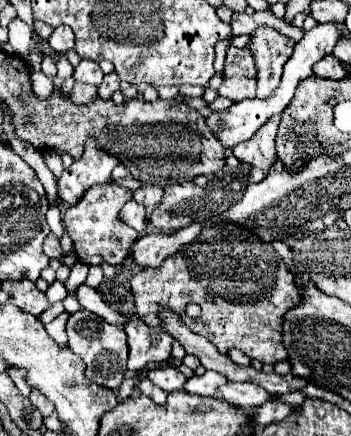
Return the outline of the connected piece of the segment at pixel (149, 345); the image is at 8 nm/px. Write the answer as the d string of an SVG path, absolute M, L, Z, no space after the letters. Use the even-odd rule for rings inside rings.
M131 317L123 325L123 329L129 337L127 341L129 343L129 369L141 371L145 369L147 363L167 361L171 357L171 343L173 343L171 335L163 331L155 331L139 317Z

